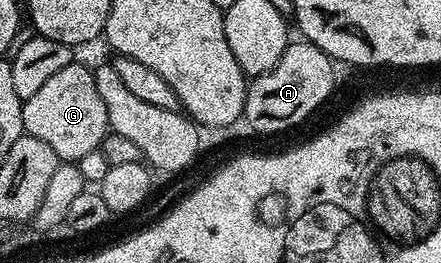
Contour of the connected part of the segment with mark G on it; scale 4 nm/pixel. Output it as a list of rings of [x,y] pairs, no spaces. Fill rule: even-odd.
[[[73,60],[66,64],[66,68],[62,68],[62,72],[50,76],[50,80],[46,80],[46,84],[42,84],[42,88],[34,92],[34,96],[23,99],[23,104],[24,133],[50,144],[50,148],[54,148],[56,155],[63,161],[75,164],[79,158],[86,156],[86,152],[100,149],[102,140],[110,133],[106,104],[103,103],[102,96],[98,96],[98,84],[94,84],[93,67],[83,66],[80,60]]]

